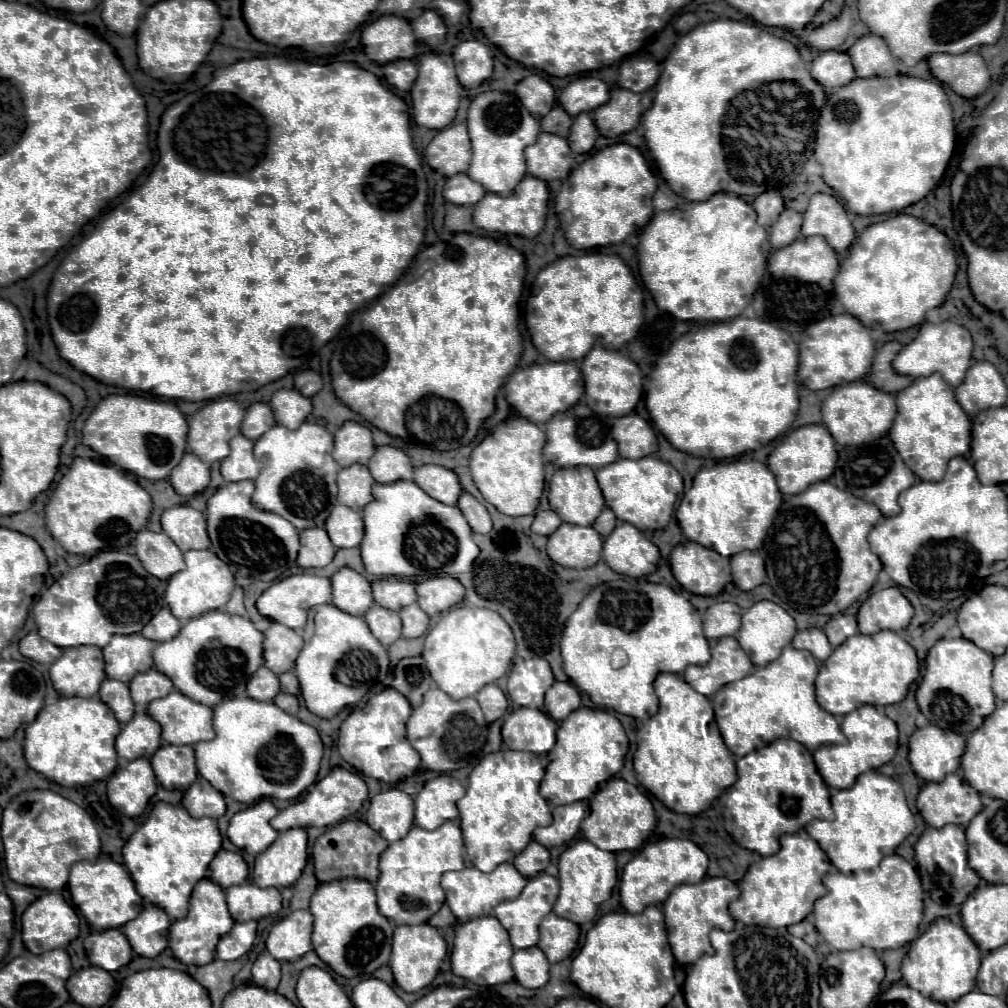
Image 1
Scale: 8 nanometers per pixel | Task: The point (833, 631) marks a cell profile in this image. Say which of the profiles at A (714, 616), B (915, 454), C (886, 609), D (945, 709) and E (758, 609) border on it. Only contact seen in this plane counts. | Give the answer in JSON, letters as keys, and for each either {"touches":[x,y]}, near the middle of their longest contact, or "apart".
{"A":"apart","B":"apart","C":{"touches":[856,622]},"D":"apart","E":"apart"}

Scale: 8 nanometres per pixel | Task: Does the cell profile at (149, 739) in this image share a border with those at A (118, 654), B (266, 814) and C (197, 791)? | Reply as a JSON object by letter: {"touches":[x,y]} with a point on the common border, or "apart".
{"A":"apart","B":"apart","C":"apart"}

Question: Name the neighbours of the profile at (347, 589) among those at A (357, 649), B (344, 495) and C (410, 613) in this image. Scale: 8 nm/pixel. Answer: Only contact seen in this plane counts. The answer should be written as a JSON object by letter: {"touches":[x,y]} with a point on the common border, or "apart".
{"A":{"touches":[346,612]},"B":"apart","C":"apart"}

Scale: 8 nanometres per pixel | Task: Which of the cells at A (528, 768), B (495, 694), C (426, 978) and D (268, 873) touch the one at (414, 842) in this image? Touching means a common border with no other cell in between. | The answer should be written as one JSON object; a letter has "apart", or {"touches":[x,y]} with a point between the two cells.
{"A":{"touches":[462,838]},"B":"apart","C":{"touches":[411,924]},"D":"apart"}

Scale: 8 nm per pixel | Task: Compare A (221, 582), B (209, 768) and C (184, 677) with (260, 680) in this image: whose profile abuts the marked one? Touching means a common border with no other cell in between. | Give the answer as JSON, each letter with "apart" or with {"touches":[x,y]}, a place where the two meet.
{"A":"apart","B":{"touches":[257,699]},"C":{"touches":[250,678]}}

